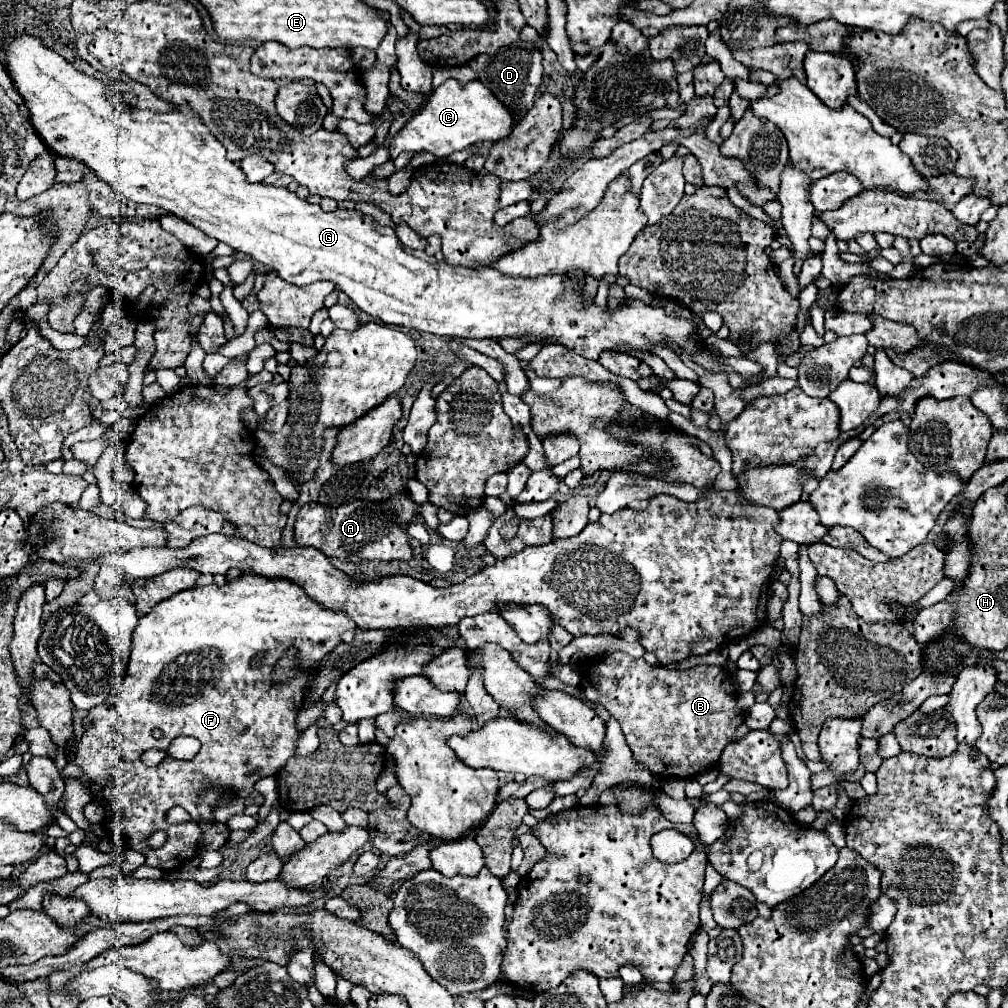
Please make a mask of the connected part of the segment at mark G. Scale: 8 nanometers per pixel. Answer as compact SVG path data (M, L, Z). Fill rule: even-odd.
M19 37L7 47L7 71L13 79L15 91L23 97L23 107L29 115L29 121L37 135L47 143L55 155L71 157L87 167L91 167L99 179L109 183L115 191L125 195L135 203L159 205L171 215L185 219L187 223L201 229L205 235L215 237L217 241L227 243L235 251L241 251L255 261L277 271L281 279L293 285L311 285L315 281L333 281L339 291L347 293L349 299L365 313L379 317L387 325L401 325L415 331L427 331L433 335L445 337L531 337L541 343L551 339L577 351L587 359L597 359L601 351L623 351L623 345L633 349L653 351L651 343L679 345L687 351L699 365L709 371L737 371L751 383L759 383L761 365L749 359L729 359L723 361L713 355L709 349L699 349L699 343L691 337L695 323L671 317L661 307L649 307L641 301L627 301L619 305L617 311L601 311L595 303L583 305L581 293L575 295L575 279L561 275L545 275L537 279L509 277L491 267L463 267L437 261L425 251L407 249L399 245L399 239L391 227L379 225L373 217L363 215L361 211L335 209L331 213L323 211L321 205L307 203L299 199L285 187L249 183L243 177L243 171L227 159L223 145L211 135L207 125L193 111L173 111L173 113L155 113L155 111L135 111L123 103L121 93L113 85L87 77L79 73L69 61L43 43L37 37Z

